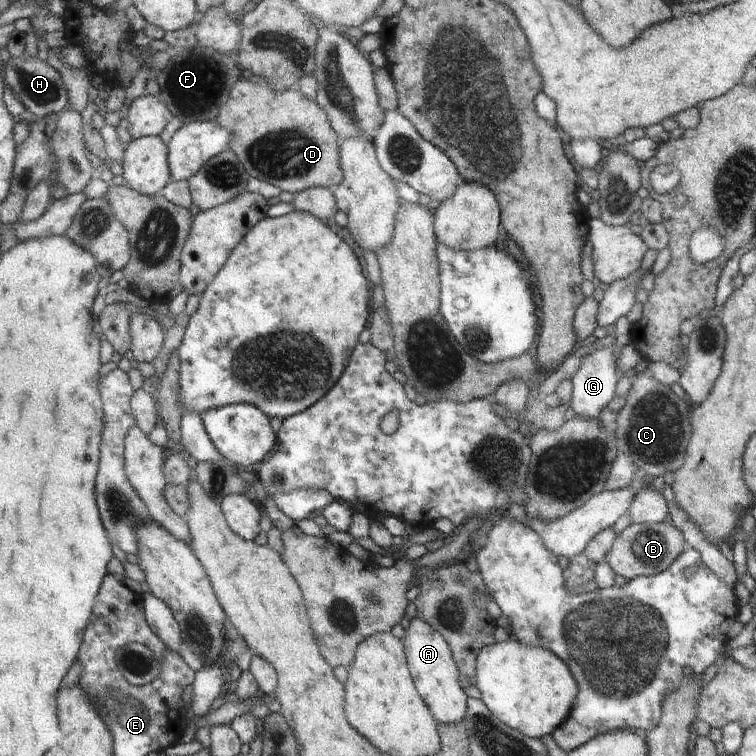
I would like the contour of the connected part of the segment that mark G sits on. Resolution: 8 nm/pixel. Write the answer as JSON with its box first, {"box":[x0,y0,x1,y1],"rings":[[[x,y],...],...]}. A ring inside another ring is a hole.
{"box":[572,347,616,420],"rings":[[[599,347],[591,351],[572,376],[572,410],[576,417],[596,420],[616,396],[616,368],[612,348]]]}

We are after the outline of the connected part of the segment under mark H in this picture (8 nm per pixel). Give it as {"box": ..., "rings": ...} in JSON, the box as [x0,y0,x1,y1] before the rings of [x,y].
{"box":[3,52,70,118],"rings":[[[25,52],[19,58],[9,60],[3,68],[6,71],[7,83],[10,84],[16,99],[27,108],[27,118],[60,118],[64,114],[70,104],[69,90],[63,74],[57,68],[48,62],[32,59]]]}

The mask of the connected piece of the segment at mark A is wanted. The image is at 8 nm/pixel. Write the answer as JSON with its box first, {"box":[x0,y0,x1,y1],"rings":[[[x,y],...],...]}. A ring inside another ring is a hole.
{"box":[405,617,466,723],"rings":[[[414,617],[408,628],[405,629],[405,650],[408,668],[412,674],[412,680],[416,684],[416,690],[422,700],[429,705],[430,712],[438,723],[456,723],[465,718],[466,694],[460,683],[460,672],[454,660],[452,649],[448,641],[422,617]]]}

